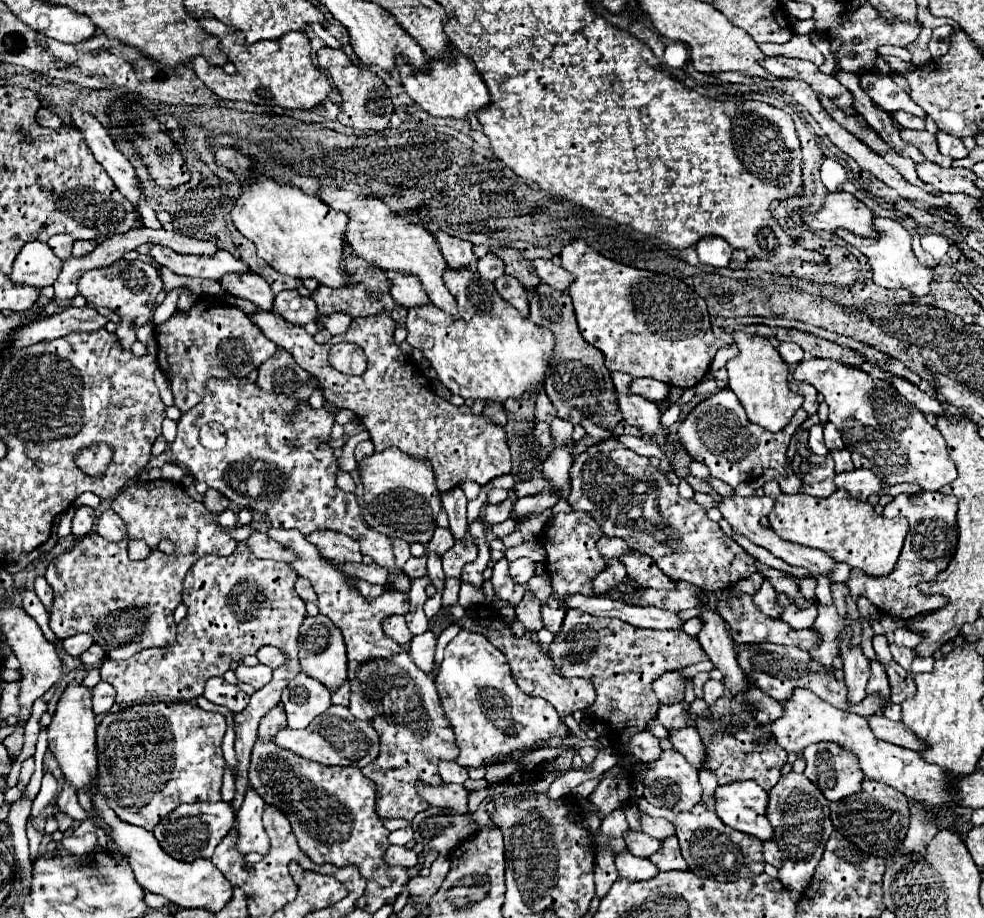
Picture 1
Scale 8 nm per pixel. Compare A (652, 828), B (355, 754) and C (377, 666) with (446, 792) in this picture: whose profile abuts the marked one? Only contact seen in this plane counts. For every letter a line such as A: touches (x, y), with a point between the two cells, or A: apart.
A: apart
B: apart
C: touches (424, 783)

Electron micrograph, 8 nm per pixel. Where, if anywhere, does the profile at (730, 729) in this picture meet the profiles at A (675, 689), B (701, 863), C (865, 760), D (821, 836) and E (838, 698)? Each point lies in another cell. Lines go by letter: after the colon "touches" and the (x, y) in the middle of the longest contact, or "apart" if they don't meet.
A: apart
B: touches (713, 772)
C: touches (771, 731)
D: touches (774, 784)
E: touches (764, 692)

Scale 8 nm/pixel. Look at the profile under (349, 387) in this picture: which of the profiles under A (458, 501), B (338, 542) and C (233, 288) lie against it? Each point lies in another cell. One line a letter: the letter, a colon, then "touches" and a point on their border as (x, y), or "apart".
A: touches (449, 488)
B: apart
C: touches (266, 311)

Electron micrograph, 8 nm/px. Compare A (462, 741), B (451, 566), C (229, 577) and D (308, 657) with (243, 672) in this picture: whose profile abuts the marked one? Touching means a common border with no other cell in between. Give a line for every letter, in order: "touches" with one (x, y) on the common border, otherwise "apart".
A: apart
B: apart
C: touches (268, 682)
D: apart

